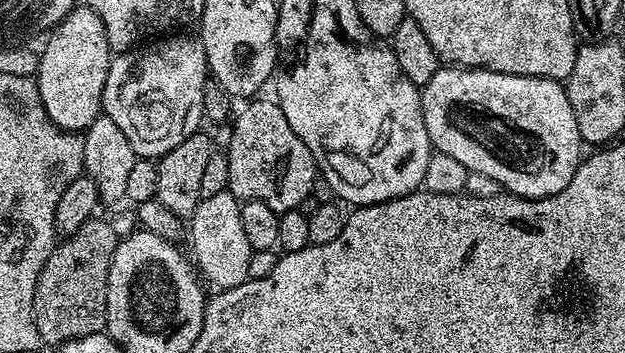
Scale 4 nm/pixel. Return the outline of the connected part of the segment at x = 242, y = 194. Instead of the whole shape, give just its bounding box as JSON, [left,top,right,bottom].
[226,98,318,212]

